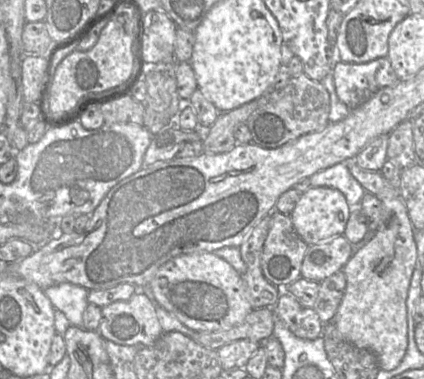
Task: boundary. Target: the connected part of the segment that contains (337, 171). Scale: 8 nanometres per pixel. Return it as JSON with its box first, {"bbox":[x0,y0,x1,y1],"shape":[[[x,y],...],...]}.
{"bbox":[309,162,366,207],"shape":[[[347,162],[337,163],[309,177],[311,187],[329,187],[339,190],[348,206],[360,207],[366,193],[361,184],[350,173]]]}

